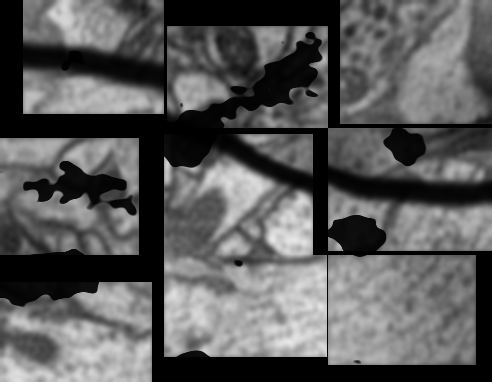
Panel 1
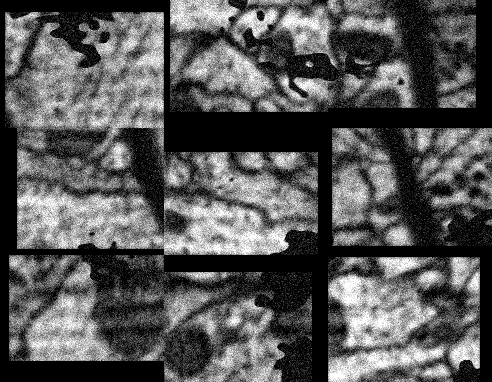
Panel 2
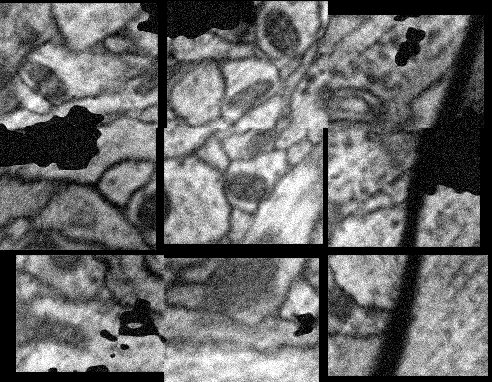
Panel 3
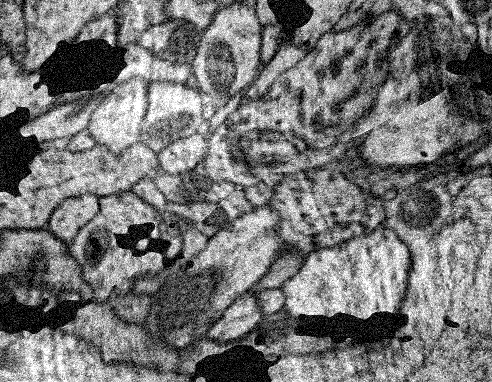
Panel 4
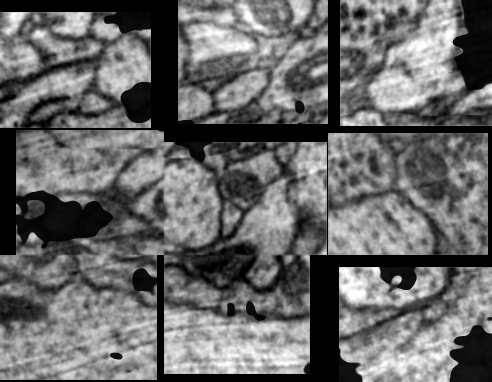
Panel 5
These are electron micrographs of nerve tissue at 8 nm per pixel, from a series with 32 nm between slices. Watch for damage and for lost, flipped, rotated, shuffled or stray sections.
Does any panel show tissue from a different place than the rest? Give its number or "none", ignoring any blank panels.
none

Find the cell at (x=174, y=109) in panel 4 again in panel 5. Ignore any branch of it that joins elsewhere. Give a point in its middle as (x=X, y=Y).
(x=222, y=53)

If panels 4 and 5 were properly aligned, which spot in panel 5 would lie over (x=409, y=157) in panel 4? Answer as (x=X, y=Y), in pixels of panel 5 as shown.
(x=406, y=100)

